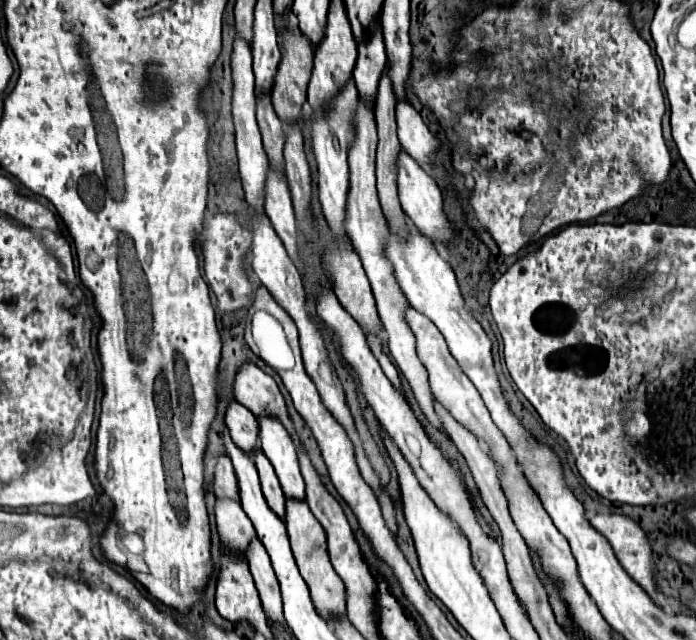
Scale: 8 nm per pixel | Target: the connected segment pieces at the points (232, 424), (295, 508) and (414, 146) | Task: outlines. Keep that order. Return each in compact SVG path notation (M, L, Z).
M230 401L224 413L224 423L232 433L232 439L236 439L236 445L244 447L248 455L252 455L254 449L260 447L260 441L256 437L256 417L238 401Z
M286 497L286 529L288 529L288 537L290 537L296 565L300 569L300 575L304 577L310 593L312 593L312 601L316 601L316 609L320 609L322 615L328 613L326 609L336 609L336 613L344 613L346 611L344 583L336 575L336 571L328 559L326 533L324 533L322 525L318 523L318 519L308 509L308 503L304 499Z
M406 101L396 103L396 123L398 123L398 139L406 153L412 153L416 161L426 163L428 155L438 149L440 141L428 131L420 113L408 105Z

